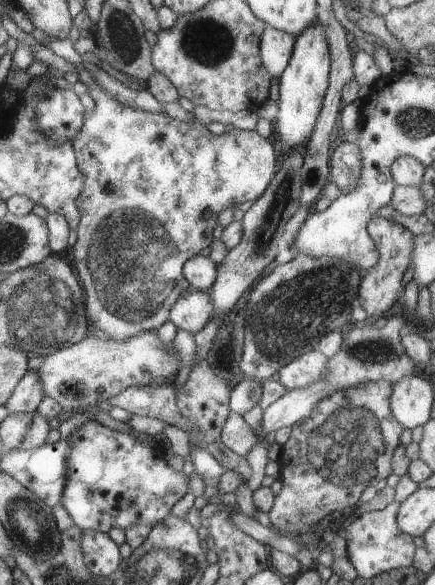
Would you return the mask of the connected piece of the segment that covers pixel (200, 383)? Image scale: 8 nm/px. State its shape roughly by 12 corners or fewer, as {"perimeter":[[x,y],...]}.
{"perimeter":[[194,363],[175,404],[192,423],[189,449],[208,451],[225,470],[252,475],[221,429],[230,411],[226,381]]}

